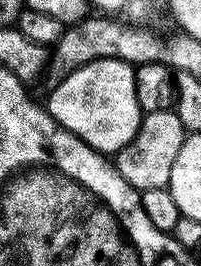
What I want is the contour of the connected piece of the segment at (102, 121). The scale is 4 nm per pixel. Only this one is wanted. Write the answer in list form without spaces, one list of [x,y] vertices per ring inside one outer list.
[[[100,58],[76,68],[57,83],[60,89],[74,92],[72,96],[76,98],[72,98],[72,106],[76,104],[76,108],[104,108],[104,112],[96,110],[96,114],[90,114],[92,120],[96,118],[96,124],[88,124],[90,130],[86,136],[86,143],[100,154],[117,155],[118,151],[130,143],[132,136],[136,136],[138,125],[142,123],[143,113],[136,100],[134,72],[135,67],[121,58]]]

